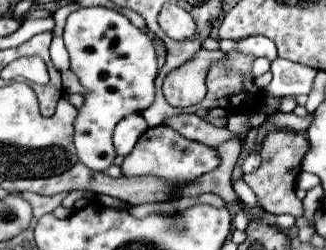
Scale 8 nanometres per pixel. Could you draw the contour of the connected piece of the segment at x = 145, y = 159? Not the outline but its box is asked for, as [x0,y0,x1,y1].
[121,125,219,187]

